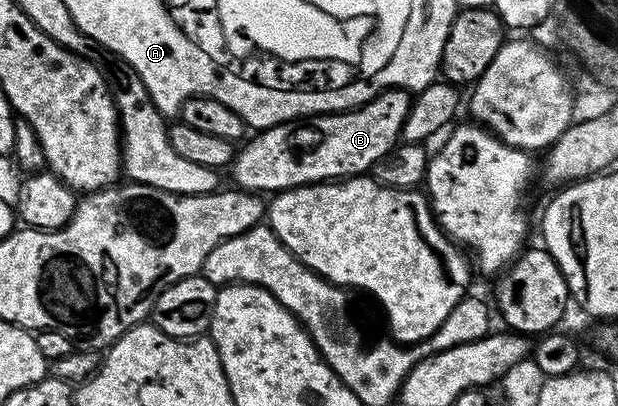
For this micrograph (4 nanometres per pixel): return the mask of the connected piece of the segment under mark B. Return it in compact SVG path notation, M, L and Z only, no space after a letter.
M388 91L372 96L355 109L355 115L353 109L347 109L344 113L320 113L318 117L274 125L256 132L255 138L251 142L248 140L242 146L244 149L240 148L236 152L229 173L235 176L234 184L240 190L260 195L274 195L284 189L295 189L298 185L317 185L324 181L358 177L366 174L389 150L395 148L403 131L404 114L407 113L408 106L409 97L406 92Z

